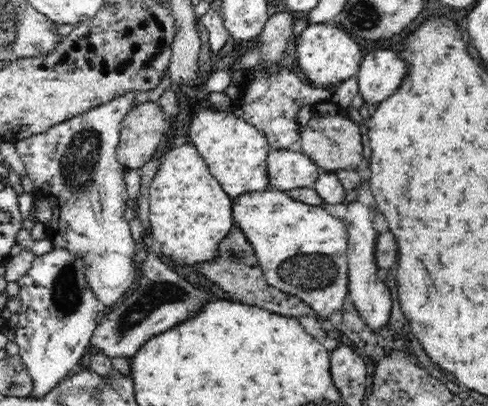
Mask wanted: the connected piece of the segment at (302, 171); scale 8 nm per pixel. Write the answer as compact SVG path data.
M292 147L286 150L274 150L267 157L269 187L283 192L296 188L310 188L323 169L304 153L302 149Z

